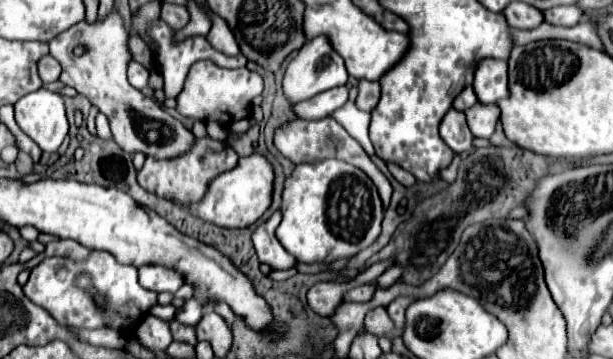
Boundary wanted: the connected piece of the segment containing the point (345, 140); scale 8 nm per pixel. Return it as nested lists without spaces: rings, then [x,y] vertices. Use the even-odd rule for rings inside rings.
[[[331,116],[321,118],[321,120],[303,120],[303,118],[293,118],[289,122],[285,122],[283,126],[279,126],[275,130],[275,148],[293,164],[301,164],[301,162],[313,162],[313,160],[323,160],[323,158],[341,158],[357,168],[361,168],[375,184],[377,190],[381,192],[381,200],[385,206],[389,206],[391,200],[391,184],[385,178],[385,174],[373,164],[373,160],[365,154],[365,150],[359,146],[359,142],[355,138],[351,138],[347,134],[347,130]]]

